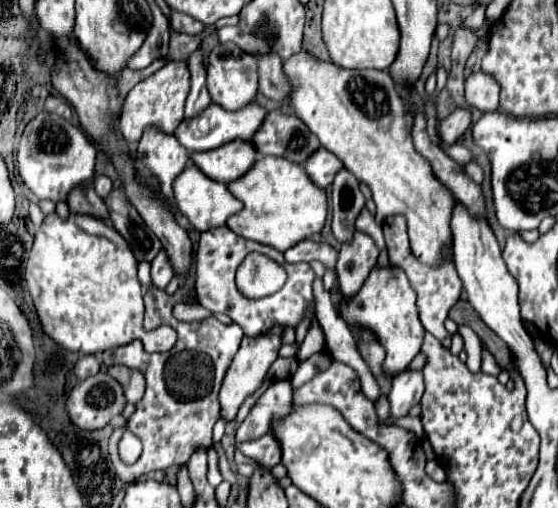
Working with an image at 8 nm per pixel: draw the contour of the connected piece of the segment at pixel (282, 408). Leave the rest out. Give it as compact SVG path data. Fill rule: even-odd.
M277 380L273 382L267 392L255 402L251 408L249 416L245 422L239 426L235 440L237 442L247 442L247 440L257 440L259 436L267 434L271 428L273 418L283 418L291 410L291 384L289 380Z

